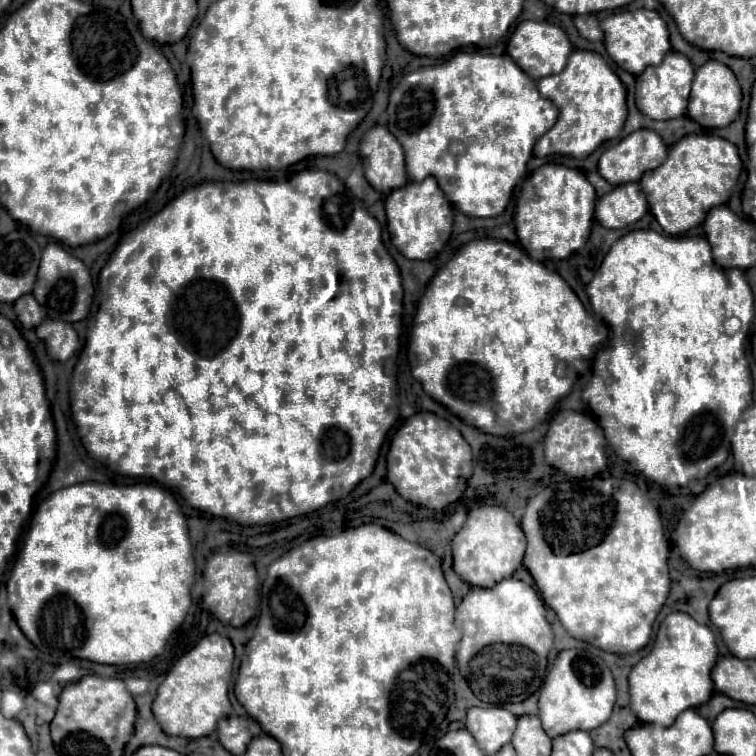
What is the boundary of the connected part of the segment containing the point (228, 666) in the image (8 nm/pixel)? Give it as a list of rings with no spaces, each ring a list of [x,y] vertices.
[[[207,634],[185,656],[177,660],[167,678],[157,690],[153,702],[153,714],[161,730],[169,736],[201,738],[215,732],[217,722],[231,714],[231,702],[227,696],[233,670],[233,646],[231,640],[221,634]]]

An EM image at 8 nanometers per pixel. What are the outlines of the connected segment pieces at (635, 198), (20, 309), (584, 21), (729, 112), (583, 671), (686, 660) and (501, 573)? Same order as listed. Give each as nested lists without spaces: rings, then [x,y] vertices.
[[[637,182],[617,186],[597,202],[595,218],[605,228],[625,228],[647,212],[647,200]]]
[[[33,294],[21,296],[15,302],[15,314],[25,328],[35,328],[43,320],[43,308],[39,308],[39,302],[33,298]]]
[[[583,14],[583,16],[575,16],[575,26],[579,30],[579,34],[587,40],[603,40],[603,32],[599,28],[599,20],[593,14]]]
[[[709,60],[701,68],[695,70],[693,88],[691,88],[691,96],[689,96],[689,118],[709,130],[729,126],[739,114],[741,98],[743,98],[741,86],[739,86],[735,74],[731,72],[731,68],[717,60]]]
[[[561,650],[539,688],[537,714],[547,736],[555,738],[573,730],[593,730],[609,720],[615,704],[615,680],[597,654],[585,650]]]
[[[669,614],[657,632],[653,650],[633,666],[629,674],[631,710],[641,722],[671,726],[679,712],[697,708],[713,694],[711,668],[717,662],[715,636],[707,626],[697,624],[689,614]]]
[[[479,506],[479,508],[471,510],[467,514],[467,522],[453,538],[453,570],[471,586],[489,588],[489,586],[495,586],[499,580],[509,578],[521,566],[523,554],[525,554],[523,530],[517,524],[517,520],[513,518],[513,514],[509,510],[505,510],[503,506]]]

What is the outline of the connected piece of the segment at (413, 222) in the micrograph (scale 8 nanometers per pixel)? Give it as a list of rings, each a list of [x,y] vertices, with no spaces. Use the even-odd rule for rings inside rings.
[[[433,176],[421,182],[409,182],[403,188],[397,188],[395,192],[391,192],[385,200],[385,212],[387,212],[391,242],[405,258],[431,260],[441,252],[441,248],[451,236],[453,206],[445,198],[443,190],[439,188]]]

